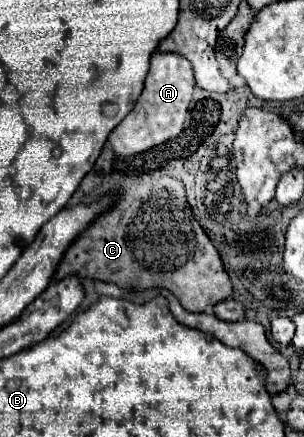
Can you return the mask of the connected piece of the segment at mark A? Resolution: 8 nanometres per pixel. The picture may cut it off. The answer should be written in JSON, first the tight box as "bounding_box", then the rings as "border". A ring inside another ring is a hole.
{"bounding_box":[108,53,194,157],"border":[[[154,53],[140,99],[136,101],[134,109],[126,115],[126,119],[108,137],[116,155],[130,157],[176,137],[182,131],[186,113],[189,115],[188,107],[193,108],[190,103],[192,89],[194,73],[188,59],[180,57],[178,53]]]}

